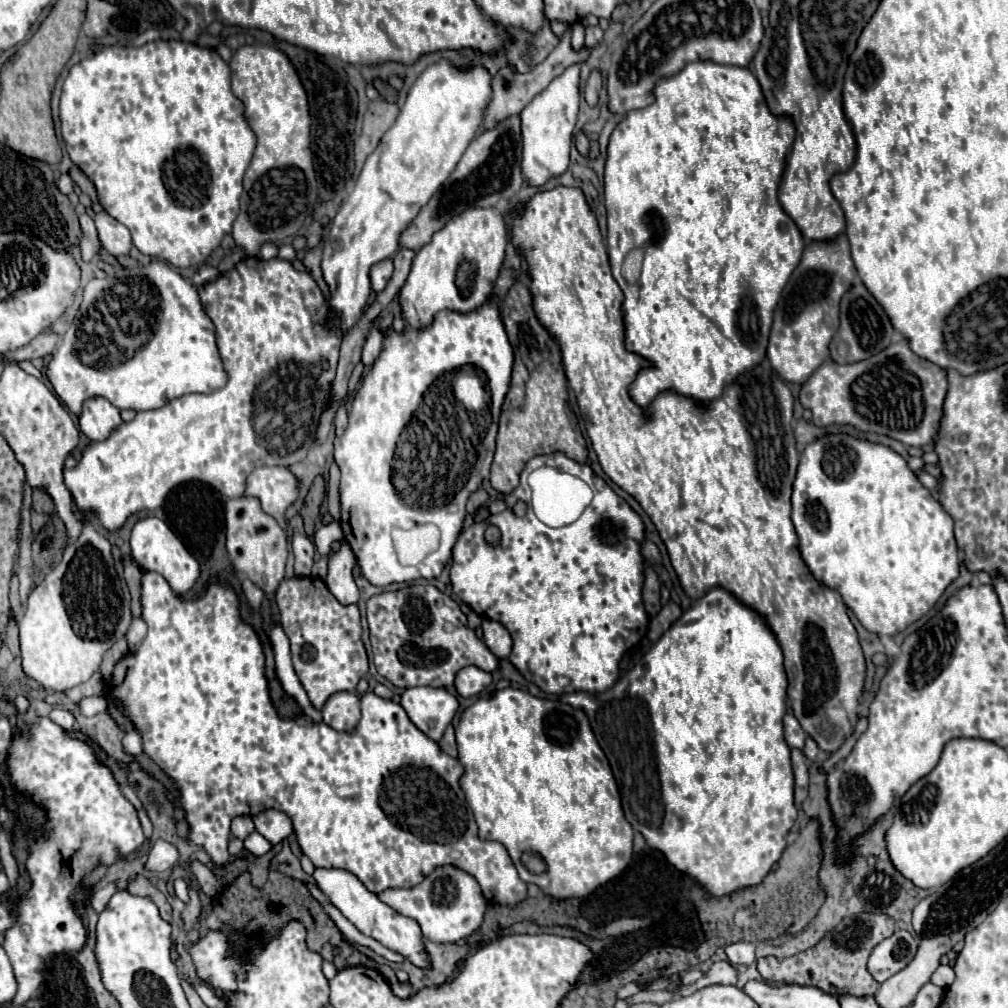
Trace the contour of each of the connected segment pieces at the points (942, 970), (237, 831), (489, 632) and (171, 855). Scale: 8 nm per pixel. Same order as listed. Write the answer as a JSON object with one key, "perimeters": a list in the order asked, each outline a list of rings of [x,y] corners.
{"perimeters":[[[[940,966],[940,968],[932,974],[932,978],[930,978],[930,982],[932,982],[932,984],[942,986],[942,988],[950,986],[950,984],[952,984],[952,980],[954,980],[954,970],[952,970],[950,966]]],[[[238,816],[238,818],[232,820],[232,836],[244,840],[252,832],[254,832],[254,822],[252,822],[250,816],[248,818],[246,816]]],[[[484,620],[482,630],[484,630],[484,642],[492,650],[492,654],[498,658],[508,658],[512,648],[510,632],[506,632],[506,628],[494,620]]],[[[156,840],[152,850],[150,850],[150,856],[148,856],[148,862],[146,862],[146,868],[148,870],[168,870],[168,868],[174,868],[180,860],[180,852],[174,844],[170,842],[164,842],[164,840]]]]}

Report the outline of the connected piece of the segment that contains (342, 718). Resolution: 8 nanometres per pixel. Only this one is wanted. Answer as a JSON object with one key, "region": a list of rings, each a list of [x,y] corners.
{"region":[[[336,692],[322,708],[324,722],[338,732],[354,732],[360,720],[360,694]]]}

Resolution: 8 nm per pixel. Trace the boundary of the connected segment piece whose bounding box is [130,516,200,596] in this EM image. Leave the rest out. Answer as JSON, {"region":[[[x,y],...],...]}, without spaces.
{"region":[[[150,516],[150,518],[136,522],[136,526],[132,528],[130,546],[132,546],[132,558],[134,558],[136,566],[142,572],[158,572],[170,584],[172,592],[176,592],[178,596],[184,594],[186,590],[190,590],[200,578],[198,560],[184,548],[184,544],[176,538],[176,534],[168,528],[168,524],[164,520]]]}

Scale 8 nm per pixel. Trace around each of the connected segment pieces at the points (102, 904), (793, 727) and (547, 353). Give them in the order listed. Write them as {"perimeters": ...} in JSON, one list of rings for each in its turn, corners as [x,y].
{"perimeters":[[[[108,884],[106,888],[98,890],[98,892],[90,898],[90,906],[92,906],[92,910],[94,910],[96,914],[100,914],[100,912],[106,908],[106,904],[108,904],[110,896],[114,894],[114,890],[116,890],[116,886],[114,886],[114,884]]],[[[792,714],[784,716],[784,738],[788,742],[790,748],[804,748],[804,740],[806,740],[806,732],[800,728],[798,720]]],[[[516,282],[504,296],[502,320],[510,344],[514,348],[516,360],[512,368],[510,390],[502,406],[498,444],[496,444],[490,476],[492,476],[492,486],[500,486],[496,488],[498,492],[510,494],[518,486],[520,472],[530,458],[550,452],[564,452],[568,458],[576,462],[586,462],[588,450],[576,414],[568,404],[568,384],[562,368],[560,346],[552,338],[552,334],[538,322],[532,308],[532,292],[524,282]]]]}

